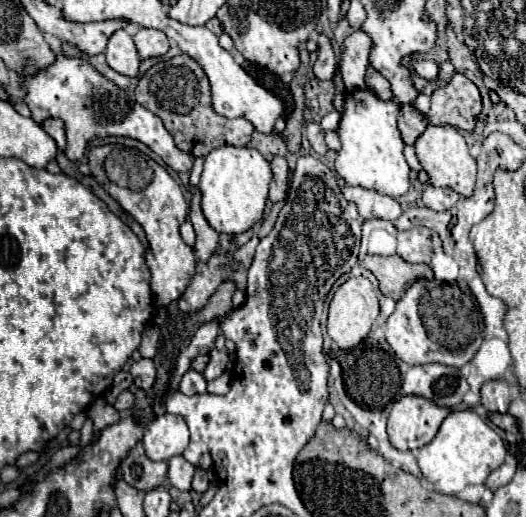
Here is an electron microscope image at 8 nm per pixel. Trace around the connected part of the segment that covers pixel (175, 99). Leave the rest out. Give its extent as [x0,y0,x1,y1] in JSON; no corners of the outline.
[136,53,254,157]

